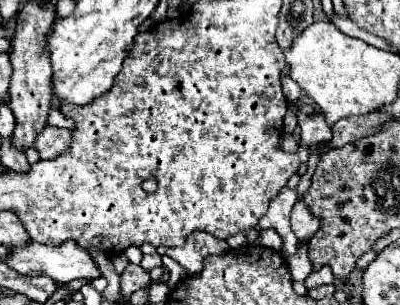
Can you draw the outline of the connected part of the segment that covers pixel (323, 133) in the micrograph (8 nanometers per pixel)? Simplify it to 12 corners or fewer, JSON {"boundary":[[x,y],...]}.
{"boundary":[[298,113],[302,163],[307,163],[310,145],[332,139],[332,127],[322,113]]}

